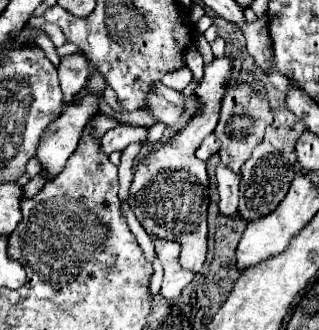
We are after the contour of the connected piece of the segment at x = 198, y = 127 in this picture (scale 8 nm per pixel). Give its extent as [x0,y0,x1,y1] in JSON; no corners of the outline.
[128,54,232,274]

